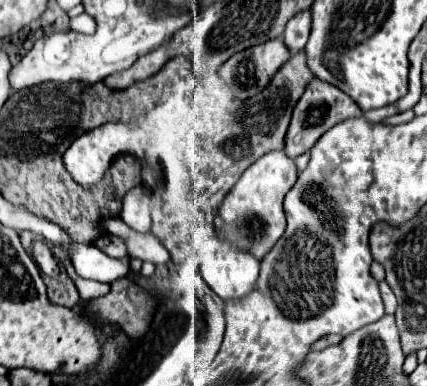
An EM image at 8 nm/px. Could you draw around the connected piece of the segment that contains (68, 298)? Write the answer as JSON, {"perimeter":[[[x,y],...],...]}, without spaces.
{"perimeter":[[[66,272],[60,274],[58,282],[46,282],[48,286],[48,300],[52,304],[58,304],[58,306],[66,306],[66,308],[74,308],[76,302],[80,300],[80,294],[74,286],[74,282],[68,278]]]}

